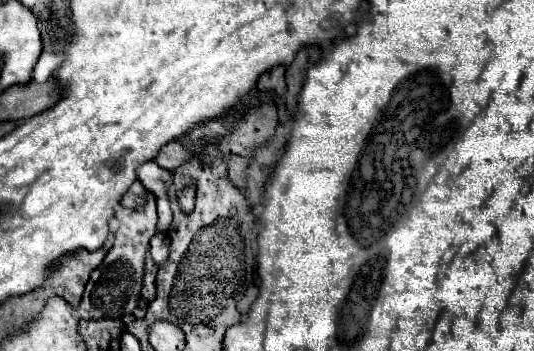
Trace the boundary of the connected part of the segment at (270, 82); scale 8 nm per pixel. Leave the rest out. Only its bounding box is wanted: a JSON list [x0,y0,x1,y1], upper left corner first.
[257,66,285,94]

